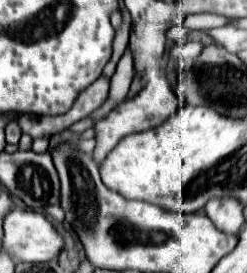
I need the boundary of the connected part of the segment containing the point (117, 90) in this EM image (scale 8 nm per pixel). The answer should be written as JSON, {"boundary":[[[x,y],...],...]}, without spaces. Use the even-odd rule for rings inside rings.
{"boundary":[[[127,49],[125,55],[121,57],[121,61],[117,63],[115,75],[111,77],[111,91],[109,91],[107,103],[105,103],[101,109],[97,109],[91,117],[93,117],[93,119],[105,117],[121,99],[125,99],[127,93],[129,93],[129,87],[131,87],[133,77],[135,77],[135,69],[133,69],[133,65],[131,65],[131,55],[129,55],[129,49]]]}

